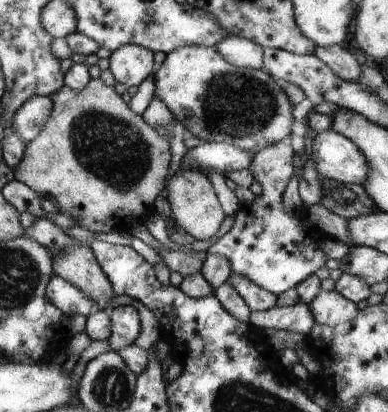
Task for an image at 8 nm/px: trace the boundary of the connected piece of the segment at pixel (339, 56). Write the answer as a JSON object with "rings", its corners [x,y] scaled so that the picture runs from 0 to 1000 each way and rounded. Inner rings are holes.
{"rings":[[[892,104],[845,114],[822,112],[812,119],[809,133],[889,199],[923,197],[933,133],[925,124],[899,119]]]}

